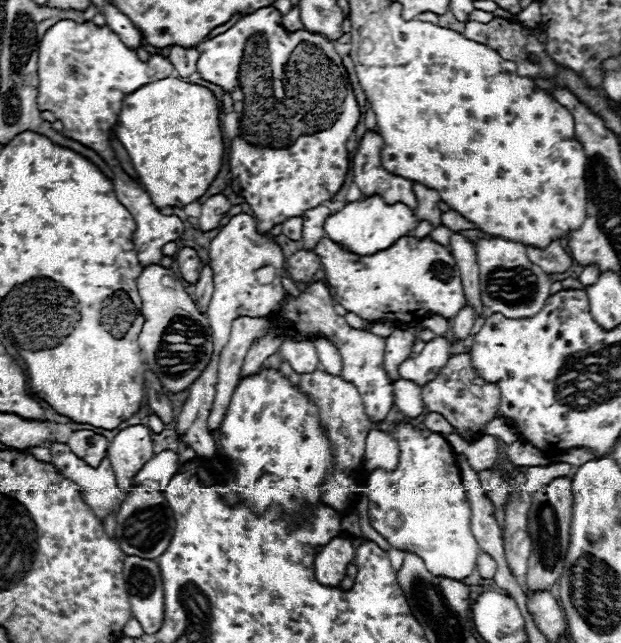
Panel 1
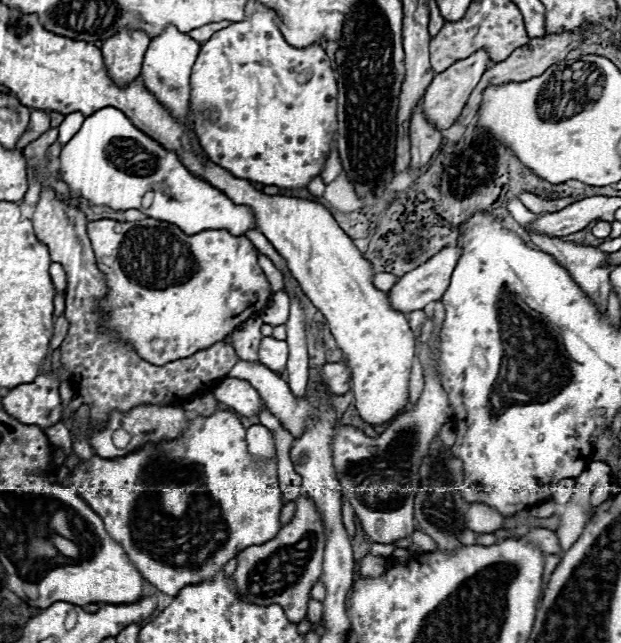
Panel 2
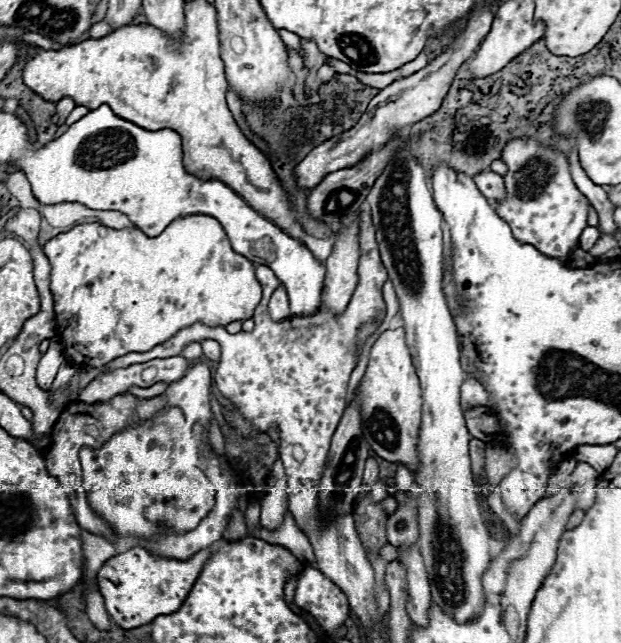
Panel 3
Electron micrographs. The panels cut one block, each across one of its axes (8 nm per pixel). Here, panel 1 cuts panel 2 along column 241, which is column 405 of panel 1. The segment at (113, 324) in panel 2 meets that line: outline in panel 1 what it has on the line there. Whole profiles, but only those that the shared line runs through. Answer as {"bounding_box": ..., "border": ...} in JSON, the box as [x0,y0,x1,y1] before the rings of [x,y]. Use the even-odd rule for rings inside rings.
{"bounding_box":[314,236,466,326],"border":[[[402,236],[392,246],[378,250],[376,254],[370,254],[370,256],[354,254],[354,252],[346,250],[342,244],[332,242],[330,238],[322,238],[316,244],[314,254],[318,254],[318,258],[320,258],[320,264],[324,270],[324,280],[330,286],[332,294],[336,296],[336,302],[342,304],[348,312],[354,312],[368,322],[392,322],[396,326],[400,326],[400,324],[408,326],[408,324],[418,324],[422,318],[428,318],[432,314],[438,314],[438,316],[444,316],[450,320],[466,304],[460,270],[458,270],[454,256],[450,254],[450,250],[446,246],[434,242],[428,236],[422,240],[412,238],[412,236]]]}

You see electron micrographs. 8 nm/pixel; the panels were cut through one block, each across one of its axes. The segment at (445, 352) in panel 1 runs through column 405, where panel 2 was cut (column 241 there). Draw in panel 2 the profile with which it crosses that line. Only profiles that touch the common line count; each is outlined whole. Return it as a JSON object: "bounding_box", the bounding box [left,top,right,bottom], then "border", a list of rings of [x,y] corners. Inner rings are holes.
{"bounding_box":[228,362,312,436],"border":[[[236,362],[228,378],[240,378],[248,380],[266,402],[268,410],[286,424],[286,430],[292,436],[300,436],[304,430],[306,420],[312,416],[312,408],[306,402],[306,398],[296,400],[288,388],[288,384],[276,376],[272,370],[268,370],[262,364],[248,364],[248,362]]]}

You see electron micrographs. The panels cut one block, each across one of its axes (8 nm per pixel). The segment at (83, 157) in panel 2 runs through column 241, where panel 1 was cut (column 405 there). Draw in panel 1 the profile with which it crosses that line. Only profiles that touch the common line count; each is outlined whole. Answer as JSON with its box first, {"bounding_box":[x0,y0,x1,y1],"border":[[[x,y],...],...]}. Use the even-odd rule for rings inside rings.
{"bounding_box":[324,194,420,254],"border":[[[374,194],[356,202],[348,202],[342,210],[330,214],[324,220],[324,232],[326,238],[340,242],[356,254],[374,254],[394,244],[394,240],[408,236],[418,224],[420,218],[414,214],[414,210],[404,204],[386,204],[378,194]]]}

